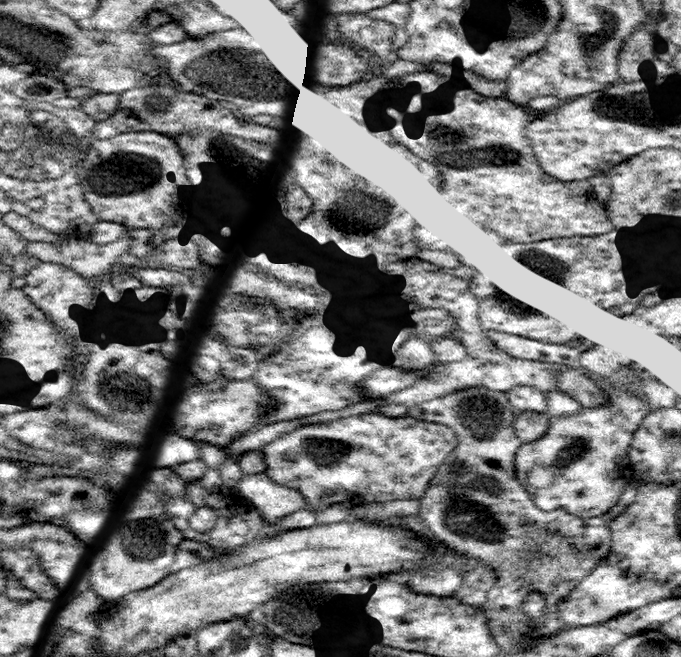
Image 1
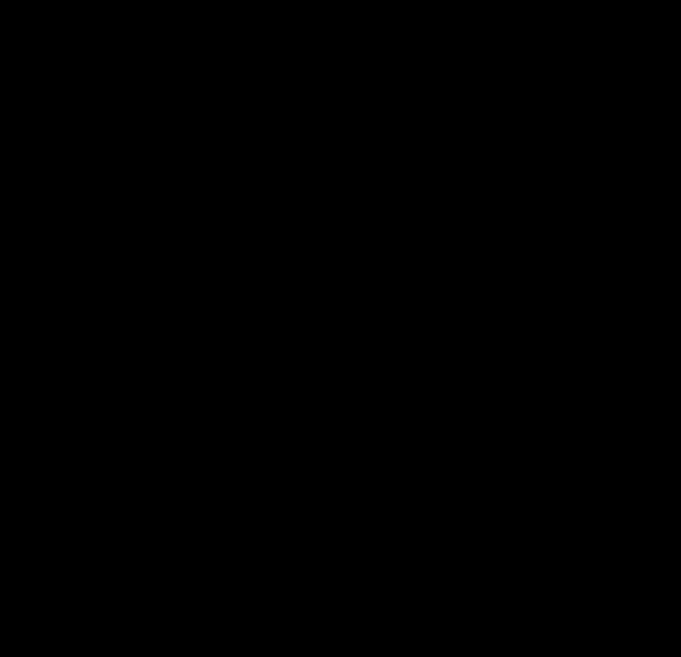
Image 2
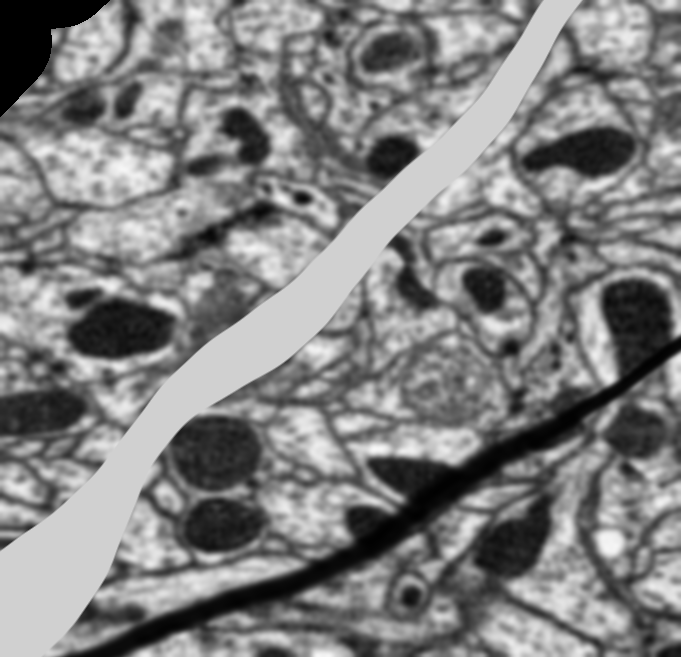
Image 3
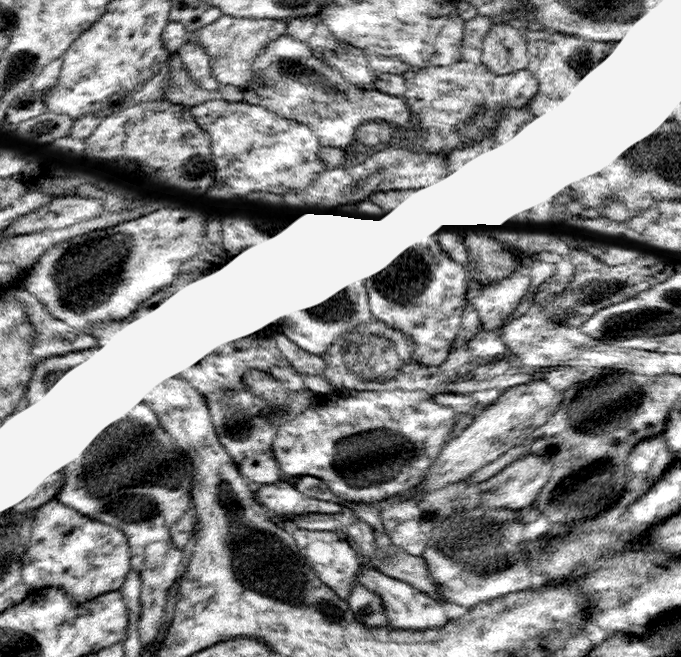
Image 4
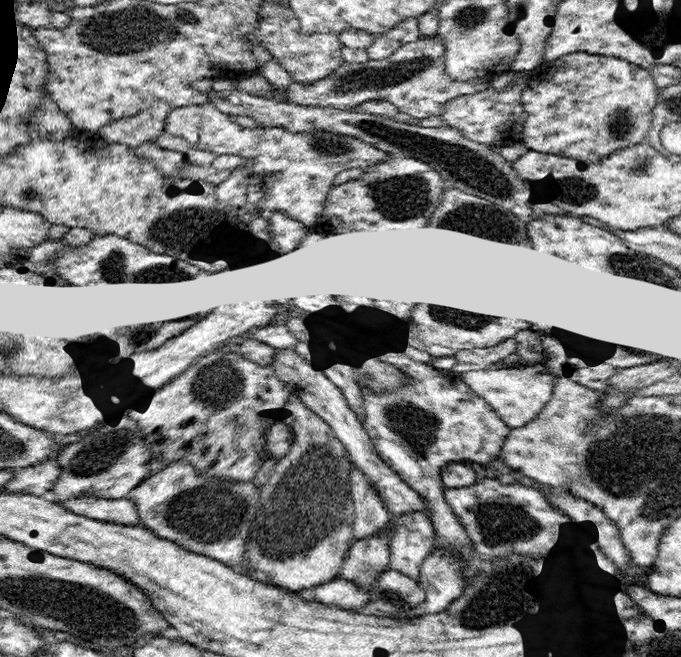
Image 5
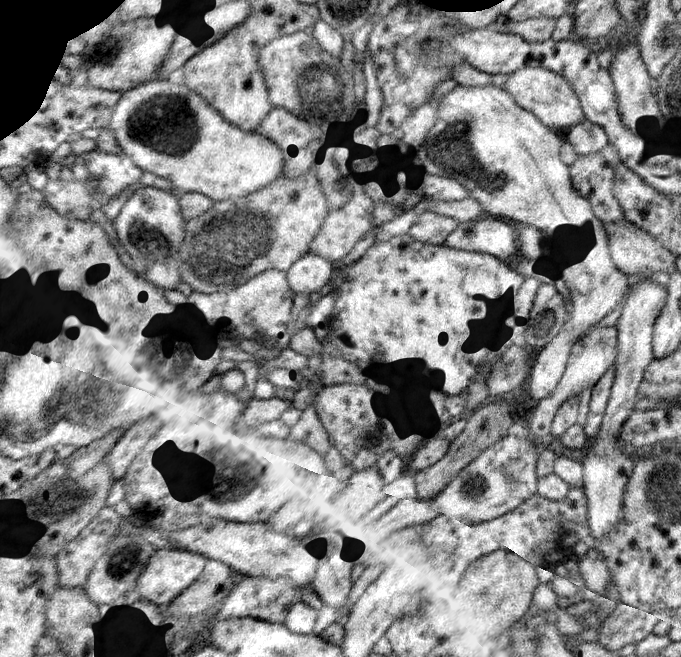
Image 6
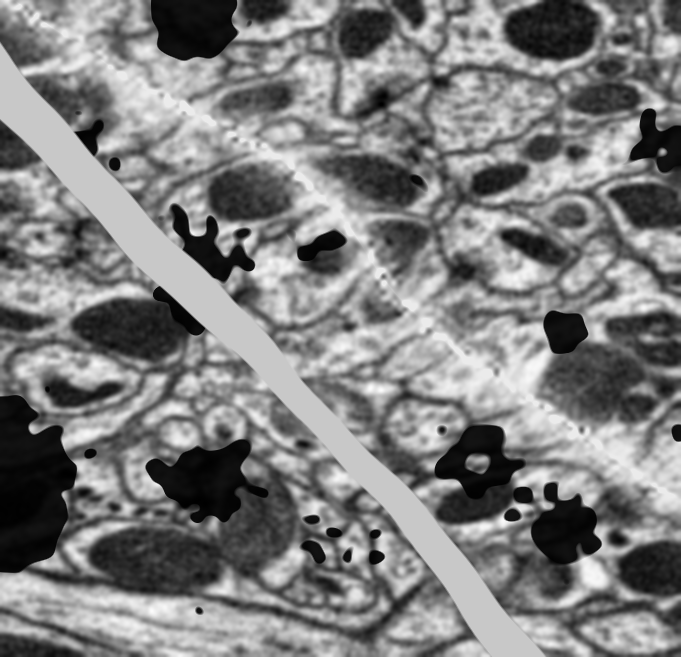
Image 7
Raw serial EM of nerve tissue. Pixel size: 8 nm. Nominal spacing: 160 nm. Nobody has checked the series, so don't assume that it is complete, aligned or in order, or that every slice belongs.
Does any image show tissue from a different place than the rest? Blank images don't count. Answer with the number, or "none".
6

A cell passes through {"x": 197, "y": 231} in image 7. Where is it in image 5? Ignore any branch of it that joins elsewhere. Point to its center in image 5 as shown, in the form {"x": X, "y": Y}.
{"x": 295, "y": 171}

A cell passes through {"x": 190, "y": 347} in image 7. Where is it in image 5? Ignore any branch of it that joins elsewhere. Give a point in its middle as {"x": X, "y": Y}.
{"x": 288, "y": 233}

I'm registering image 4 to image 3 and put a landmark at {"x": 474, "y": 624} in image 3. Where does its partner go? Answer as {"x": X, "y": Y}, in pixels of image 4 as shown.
{"x": 296, "y": 639}

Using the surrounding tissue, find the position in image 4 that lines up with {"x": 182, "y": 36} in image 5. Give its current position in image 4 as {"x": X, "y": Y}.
{"x": 572, "y": 78}

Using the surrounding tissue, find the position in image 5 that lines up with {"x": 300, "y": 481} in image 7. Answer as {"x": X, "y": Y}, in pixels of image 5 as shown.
{"x": 367, "y": 437}

